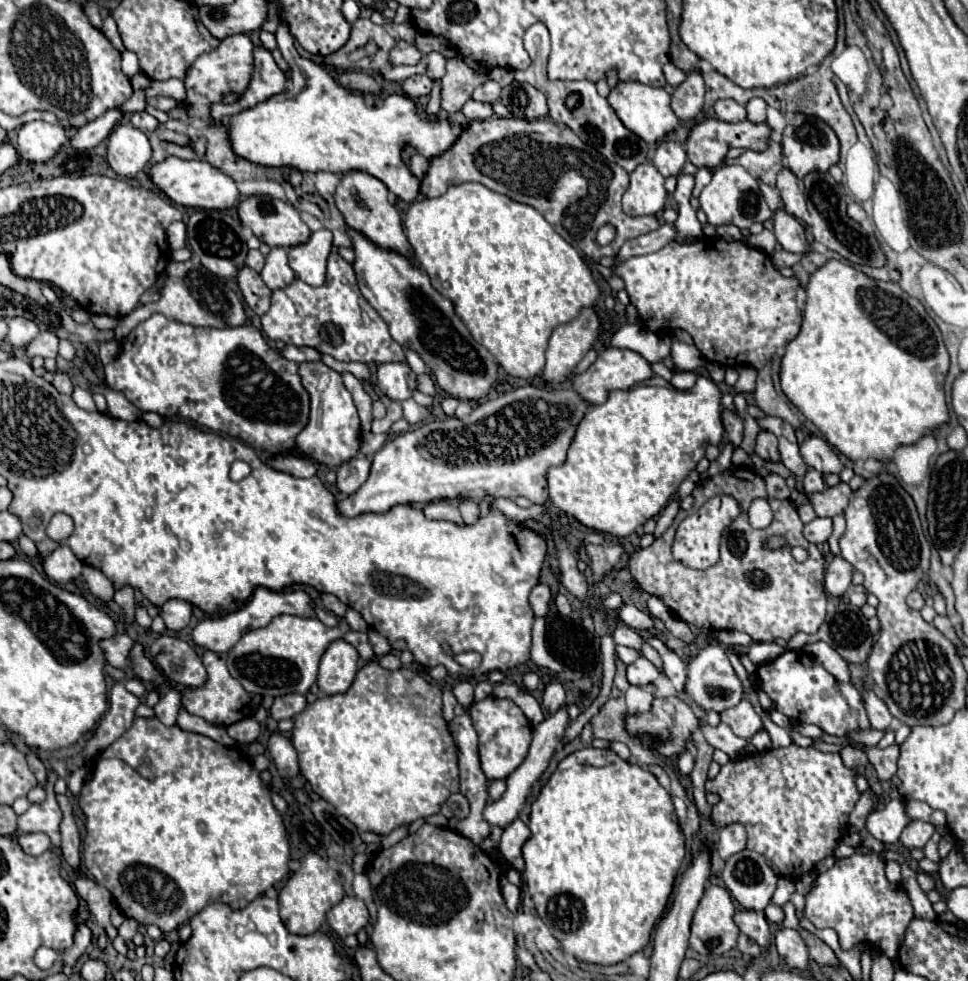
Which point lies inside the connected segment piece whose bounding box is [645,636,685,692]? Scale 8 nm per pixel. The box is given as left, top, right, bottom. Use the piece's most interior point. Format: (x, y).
(673, 666)

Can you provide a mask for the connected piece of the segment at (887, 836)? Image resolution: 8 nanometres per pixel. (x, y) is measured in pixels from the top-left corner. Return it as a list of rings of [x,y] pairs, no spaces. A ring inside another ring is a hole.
[[[893,798],[885,804],[883,810],[875,810],[867,818],[867,832],[873,834],[877,840],[891,844],[899,840],[899,834],[903,828],[911,822],[911,818],[905,812],[905,800]]]

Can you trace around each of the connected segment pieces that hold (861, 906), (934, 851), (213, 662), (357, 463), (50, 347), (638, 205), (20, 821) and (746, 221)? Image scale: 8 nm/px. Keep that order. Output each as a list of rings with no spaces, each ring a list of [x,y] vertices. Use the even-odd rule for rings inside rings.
[[[857,852],[849,858],[837,860],[831,870],[819,874],[805,896],[805,918],[815,928],[833,928],[843,950],[849,950],[857,942],[875,944],[893,960],[897,958],[907,924],[913,918],[913,906],[905,890],[889,884],[885,878],[885,864],[875,852],[865,856]]]
[[[935,832],[923,849],[925,857],[936,862],[937,864],[940,864],[942,860],[938,852],[938,843],[941,838],[941,835],[938,832]]]
[[[205,652],[203,654],[203,666],[207,668],[207,684],[203,688],[191,688],[183,692],[183,708],[195,716],[201,716],[209,724],[215,726],[231,726],[243,718],[251,718],[253,712],[261,704],[261,696],[247,692],[227,670],[227,654],[215,654],[215,652]]]
[[[355,456],[353,460],[337,468],[337,488],[343,494],[357,492],[367,480],[369,470],[371,470],[371,460],[367,456]]]
[[[41,332],[37,338],[33,338],[23,354],[25,358],[33,358],[33,356],[43,356],[43,358],[55,358],[57,356],[57,344],[59,344],[59,338],[53,334],[53,332]]]
[[[641,164],[631,172],[631,184],[623,194],[623,212],[627,216],[655,216],[667,200],[665,178],[655,166]]]
[[[45,798],[41,804],[31,804],[29,810],[21,816],[17,816],[17,828],[19,832],[45,832],[51,836],[53,848],[58,849],[61,845],[60,823],[61,810],[57,806],[55,798]]]
[[[723,164],[715,168],[711,182],[703,188],[699,196],[699,204],[701,204],[701,210],[707,214],[709,224],[713,226],[735,224],[741,230],[749,230],[751,224],[755,224],[757,220],[763,222],[763,218],[771,218],[771,212],[759,192],[757,180],[743,166],[737,166],[737,164]]]

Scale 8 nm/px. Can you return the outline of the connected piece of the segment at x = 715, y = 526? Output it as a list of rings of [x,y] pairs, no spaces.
[[[719,494],[709,498],[697,512],[681,520],[675,540],[673,540],[673,558],[689,568],[709,568],[719,562],[719,542],[723,530],[741,514],[741,506],[733,496]]]

